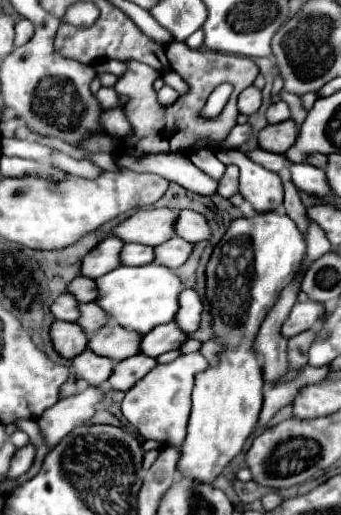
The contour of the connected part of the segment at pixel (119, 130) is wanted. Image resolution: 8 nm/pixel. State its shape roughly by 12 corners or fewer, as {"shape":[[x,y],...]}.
{"shape":[[122,106],[103,109],[101,126],[111,136],[133,133]]}

